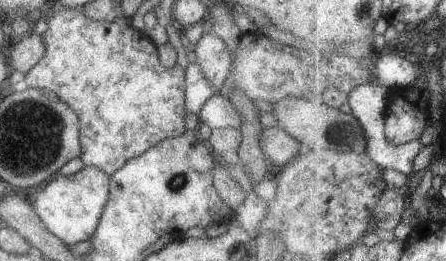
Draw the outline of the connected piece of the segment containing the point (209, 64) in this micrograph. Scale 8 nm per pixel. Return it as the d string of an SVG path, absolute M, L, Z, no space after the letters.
M212 32L203 34L194 46L195 63L200 67L202 76L208 80L215 94L218 95L222 82L228 78L233 61L226 45Z

